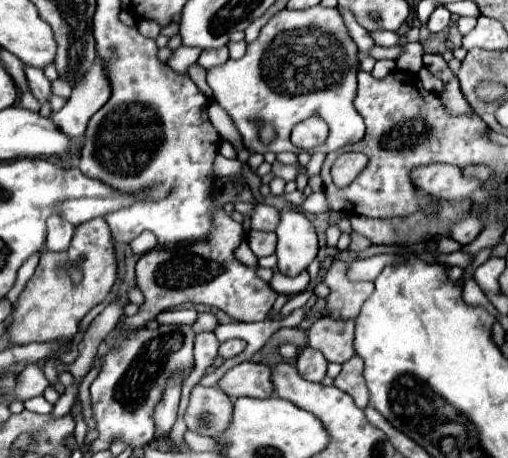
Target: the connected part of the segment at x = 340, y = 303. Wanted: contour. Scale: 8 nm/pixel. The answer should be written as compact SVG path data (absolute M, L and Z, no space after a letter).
M333 260L333 266L323 278L331 290L327 296L327 316L333 320L355 320L363 300L367 300L367 296L375 290L373 282L349 282L345 278L345 268L345 262Z

